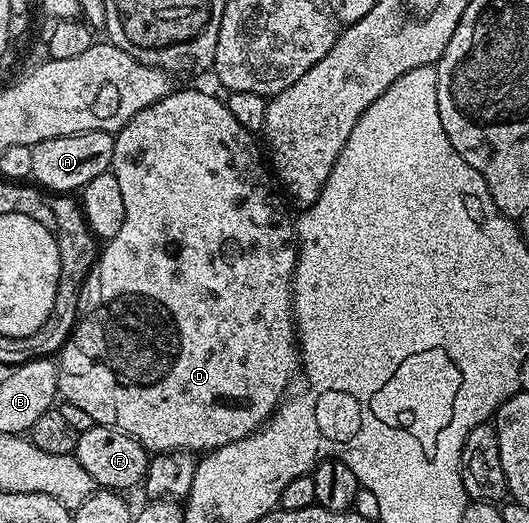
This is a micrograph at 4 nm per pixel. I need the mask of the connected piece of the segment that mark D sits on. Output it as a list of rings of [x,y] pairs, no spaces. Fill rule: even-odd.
[[[185,88],[182,92],[180,90],[170,92],[168,96],[164,96],[159,102],[147,106],[147,110],[135,114],[135,118],[131,118],[131,122],[127,122],[127,126],[123,126],[120,132],[113,137],[115,154],[113,155],[111,170],[115,174],[115,178],[119,178],[119,191],[123,194],[123,210],[125,211],[123,214],[123,226],[119,226],[119,234],[115,234],[115,238],[104,241],[96,259],[96,264],[93,265],[89,276],[81,286],[82,306],[77,323],[73,327],[72,337],[62,346],[59,359],[56,361],[57,390],[60,399],[64,403],[71,406],[79,406],[79,410],[84,410],[85,413],[91,414],[94,424],[104,424],[107,428],[115,428],[119,432],[126,432],[128,436],[138,440],[146,452],[150,454],[158,452],[204,454],[214,452],[219,446],[227,446],[231,442],[239,442],[243,438],[247,438],[277,411],[277,405],[286,399],[287,393],[290,391],[288,388],[289,383],[293,380],[293,375],[298,375],[299,349],[297,346],[297,330],[293,323],[293,271],[297,265],[297,246],[299,241],[294,217],[292,215],[289,217],[289,212],[285,209],[286,201],[283,199],[282,193],[275,187],[266,161],[265,164],[261,161],[261,152],[257,149],[257,140],[258,137],[254,133],[247,131],[243,126],[239,126],[239,122],[231,115],[228,103],[224,99],[216,100],[211,93],[200,92],[197,88]]]

